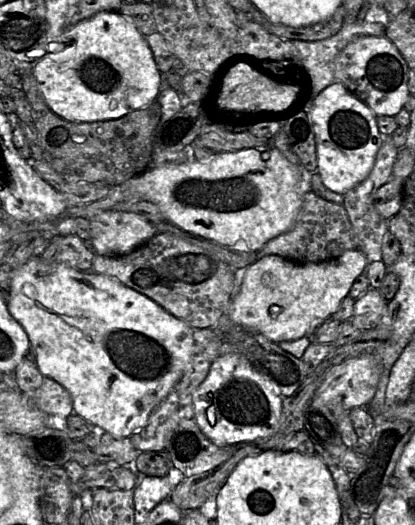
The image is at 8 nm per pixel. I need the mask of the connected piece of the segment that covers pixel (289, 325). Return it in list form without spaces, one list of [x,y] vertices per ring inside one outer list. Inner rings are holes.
[[[358,249],[345,251],[335,259],[319,263],[298,263],[277,255],[261,257],[245,271],[235,269],[235,294],[227,314],[233,322],[275,343],[308,337],[317,325],[336,312],[341,301],[348,296],[354,280],[366,270],[368,264],[368,259]]]

